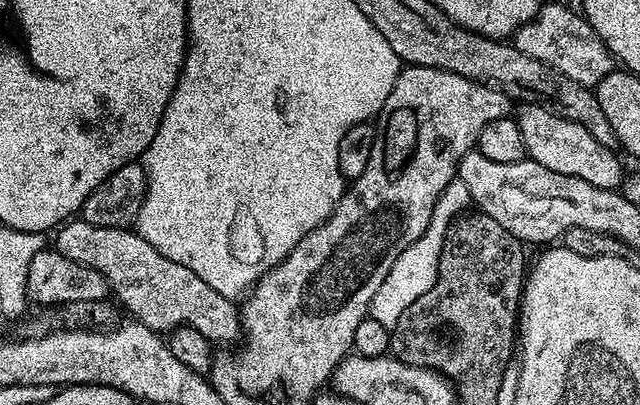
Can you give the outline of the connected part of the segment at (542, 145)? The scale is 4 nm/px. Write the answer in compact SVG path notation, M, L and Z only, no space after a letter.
M530 103L519 109L522 110L519 113L517 110L516 120L520 127L520 135L524 135L524 147L529 160L540 163L540 167L548 167L548 171L584 179L584 183L592 183L592 187L597 189L618 189L623 184L622 161L613 153L615 150L596 143L596 139L592 139L592 135L588 135L588 131L584 131L584 127L580 127L580 123L572 123L568 119L548 111L543 105Z

